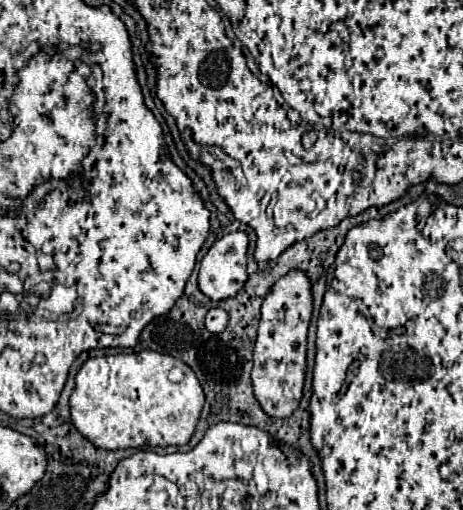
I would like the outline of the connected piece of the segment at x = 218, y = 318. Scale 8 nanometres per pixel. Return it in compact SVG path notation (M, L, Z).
M210 308L206 314L206 328L210 332L222 332L228 324L228 314L222 308Z

